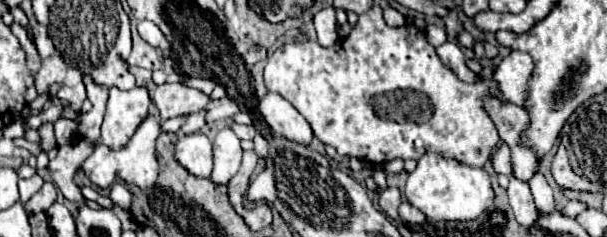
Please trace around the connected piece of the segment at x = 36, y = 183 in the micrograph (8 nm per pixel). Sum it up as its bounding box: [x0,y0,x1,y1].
[18,178,44,204]

